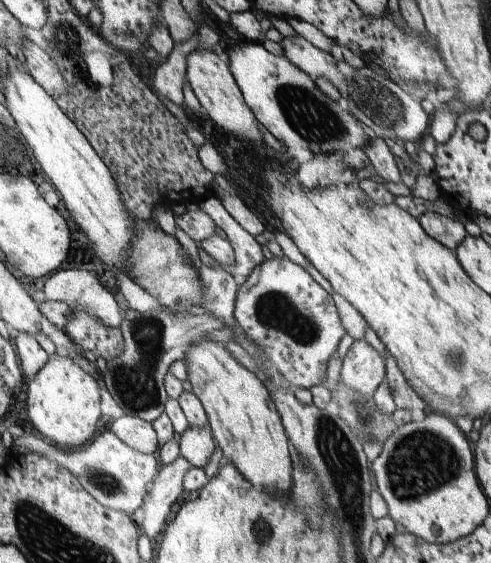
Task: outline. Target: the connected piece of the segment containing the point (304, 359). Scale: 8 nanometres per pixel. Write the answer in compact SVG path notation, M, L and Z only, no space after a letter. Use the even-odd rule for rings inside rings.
M272 256L254 268L238 289L234 318L247 338L266 352L268 359L288 380L290 390L312 388L326 376L328 360L346 334L332 296L288 257Z

